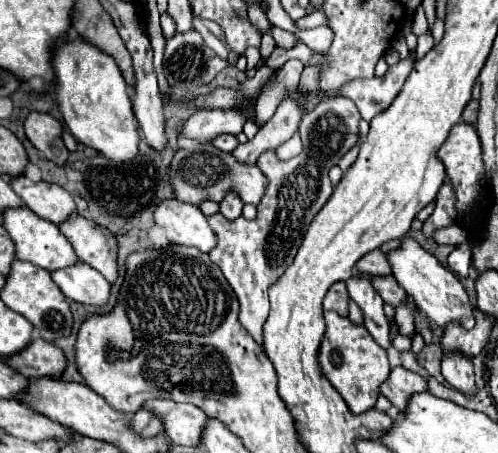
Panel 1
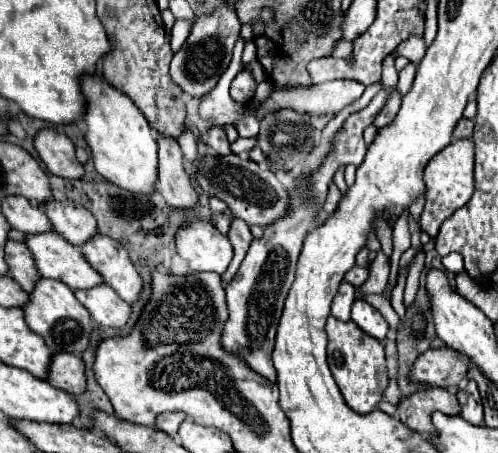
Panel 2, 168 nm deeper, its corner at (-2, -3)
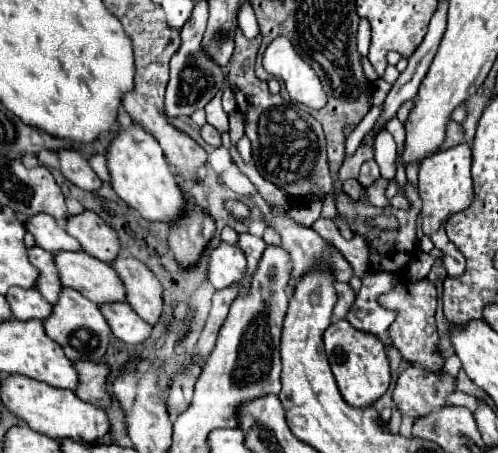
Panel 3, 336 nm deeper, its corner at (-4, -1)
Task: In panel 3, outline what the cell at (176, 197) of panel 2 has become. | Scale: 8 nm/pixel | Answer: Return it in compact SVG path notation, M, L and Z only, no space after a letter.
M188 210L188 214L176 226L170 226L168 246L182 270L190 270L198 264L214 232L216 226L212 218L204 212L194 210Z

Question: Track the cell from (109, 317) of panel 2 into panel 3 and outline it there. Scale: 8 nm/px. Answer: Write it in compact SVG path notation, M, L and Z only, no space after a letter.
M116 302L116 304L102 306L100 310L102 310L104 318L108 320L108 324L112 328L112 334L126 344L140 344L152 332L152 326L148 326L148 322L144 322L130 308L130 304L118 304Z

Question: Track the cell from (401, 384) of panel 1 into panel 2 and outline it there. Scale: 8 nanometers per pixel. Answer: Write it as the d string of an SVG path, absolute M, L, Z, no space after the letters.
M428 386L426 390L416 390L410 396L404 396L396 406L396 416L414 432L434 432L430 428L430 412L444 412L444 414L458 414L460 406L454 394L446 392L444 388Z

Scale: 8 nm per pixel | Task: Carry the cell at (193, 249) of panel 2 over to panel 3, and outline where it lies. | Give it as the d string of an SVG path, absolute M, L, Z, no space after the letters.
M222 242L210 254L208 280L216 290L228 288L232 284L244 284L246 278L246 256L238 246Z

